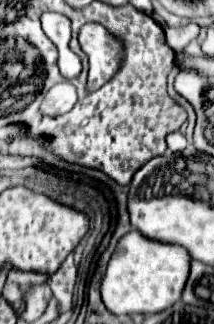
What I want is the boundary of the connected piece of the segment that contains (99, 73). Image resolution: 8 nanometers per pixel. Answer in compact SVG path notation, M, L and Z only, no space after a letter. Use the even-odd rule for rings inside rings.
M100 24L84 26L78 34L78 42L90 62L88 90L98 90L118 70L122 44L118 44L118 40L114 40L114 36L110 36L110 32Z

